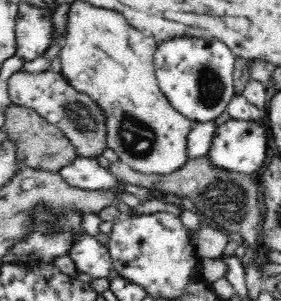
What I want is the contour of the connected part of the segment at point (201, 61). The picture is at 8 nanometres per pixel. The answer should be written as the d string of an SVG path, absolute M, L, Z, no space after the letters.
M180 36L160 42L155 50L155 75L169 103L189 120L213 121L237 94L233 88L235 54L220 40Z

